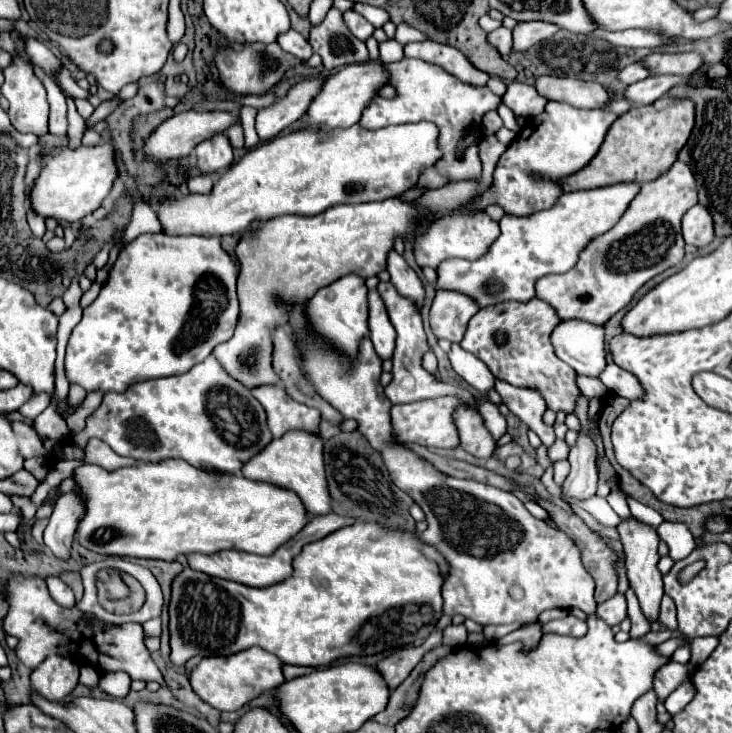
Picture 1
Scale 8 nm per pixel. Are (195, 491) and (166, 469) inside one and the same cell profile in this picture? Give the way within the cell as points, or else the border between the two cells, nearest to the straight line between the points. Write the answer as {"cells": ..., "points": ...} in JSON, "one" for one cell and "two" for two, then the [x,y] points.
{"cells":"one","points":[[185,478]]}

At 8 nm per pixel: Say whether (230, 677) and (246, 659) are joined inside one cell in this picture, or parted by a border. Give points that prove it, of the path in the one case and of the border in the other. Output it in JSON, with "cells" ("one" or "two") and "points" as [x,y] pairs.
{"cells":"one","points":[[234,665]]}

